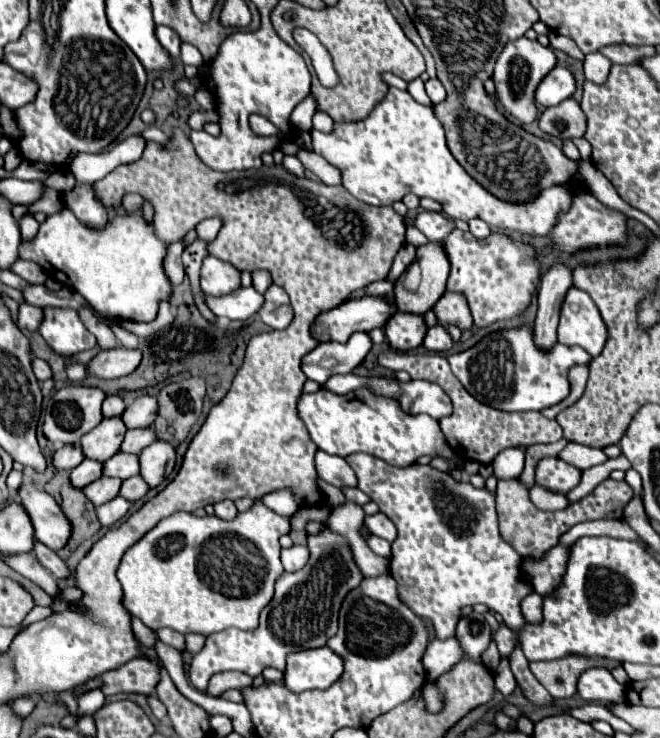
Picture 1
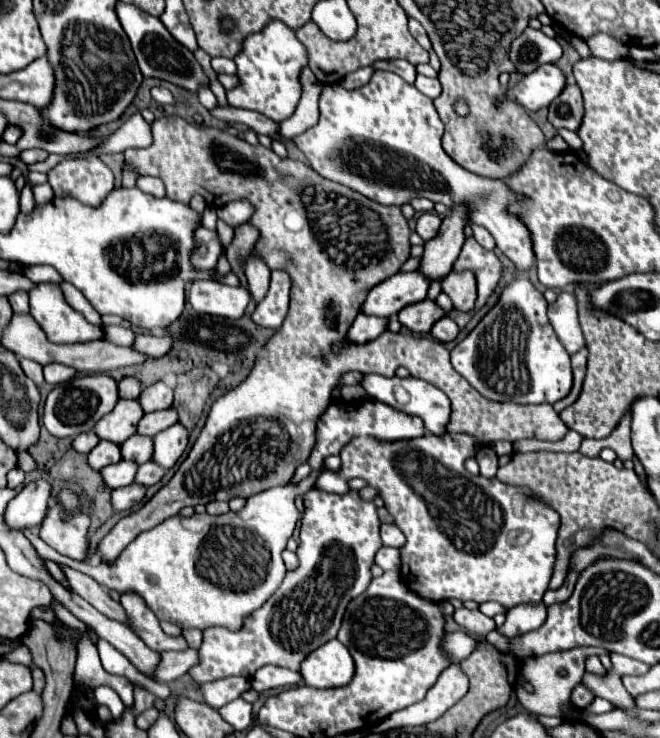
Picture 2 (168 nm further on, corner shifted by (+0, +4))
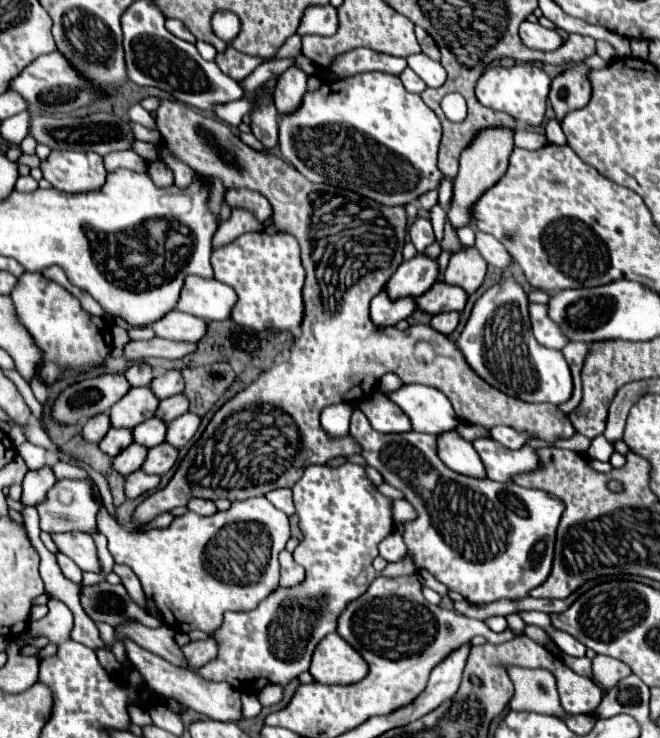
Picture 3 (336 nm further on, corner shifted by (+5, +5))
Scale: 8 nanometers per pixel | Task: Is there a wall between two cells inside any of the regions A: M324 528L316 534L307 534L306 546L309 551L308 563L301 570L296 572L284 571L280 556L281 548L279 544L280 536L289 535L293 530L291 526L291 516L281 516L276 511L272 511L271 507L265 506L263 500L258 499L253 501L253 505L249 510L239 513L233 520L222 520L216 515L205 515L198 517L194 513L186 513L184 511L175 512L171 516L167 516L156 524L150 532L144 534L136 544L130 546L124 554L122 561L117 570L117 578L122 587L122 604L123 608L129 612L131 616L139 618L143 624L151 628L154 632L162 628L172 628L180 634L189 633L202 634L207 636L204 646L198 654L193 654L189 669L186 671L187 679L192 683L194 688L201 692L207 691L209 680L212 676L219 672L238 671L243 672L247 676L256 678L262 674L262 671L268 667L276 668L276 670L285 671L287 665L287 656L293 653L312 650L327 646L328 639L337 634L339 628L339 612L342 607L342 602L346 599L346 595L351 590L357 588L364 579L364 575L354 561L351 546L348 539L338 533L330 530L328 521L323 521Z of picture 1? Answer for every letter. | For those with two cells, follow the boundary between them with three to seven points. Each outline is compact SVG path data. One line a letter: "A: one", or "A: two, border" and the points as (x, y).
A: two, border (284, 571), (276, 579), (274, 593), (261, 609), (255, 628), (227, 627), (207, 637)

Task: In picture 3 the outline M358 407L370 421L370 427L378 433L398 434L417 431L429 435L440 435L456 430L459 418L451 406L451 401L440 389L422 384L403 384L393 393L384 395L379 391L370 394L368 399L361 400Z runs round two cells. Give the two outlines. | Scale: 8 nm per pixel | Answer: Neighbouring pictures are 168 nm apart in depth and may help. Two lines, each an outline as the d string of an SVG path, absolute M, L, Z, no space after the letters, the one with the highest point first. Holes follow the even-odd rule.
M403 384L401 388L389 393L389 399L403 410L412 424L412 431L429 435L440 435L451 430L456 430L459 418L451 406L451 401L440 389L422 384Z
M384 393L370 394L368 399L359 402L358 407L369 419L370 427L378 433L398 434L412 430L409 417Z

